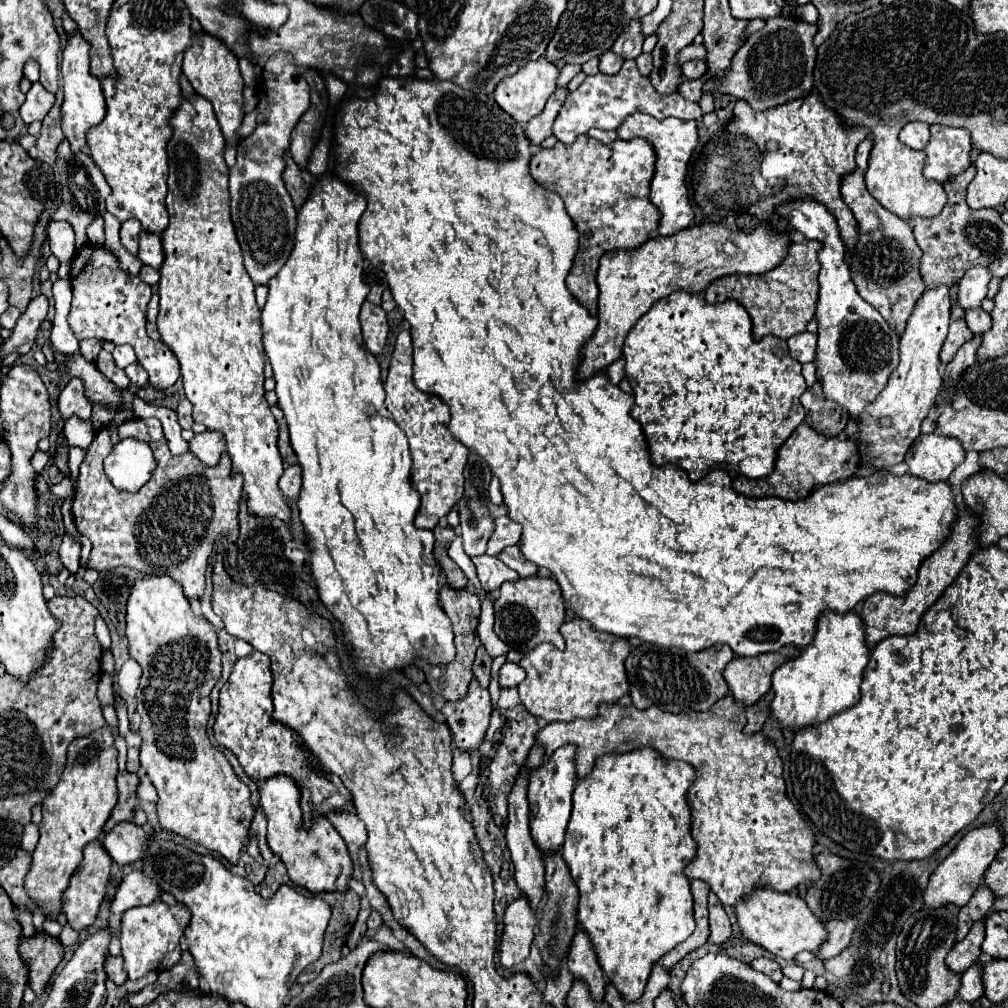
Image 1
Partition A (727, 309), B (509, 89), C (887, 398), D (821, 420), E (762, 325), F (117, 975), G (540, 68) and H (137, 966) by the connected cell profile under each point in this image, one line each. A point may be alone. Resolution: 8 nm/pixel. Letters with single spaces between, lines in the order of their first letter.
A
B G
C
D
E
F
H

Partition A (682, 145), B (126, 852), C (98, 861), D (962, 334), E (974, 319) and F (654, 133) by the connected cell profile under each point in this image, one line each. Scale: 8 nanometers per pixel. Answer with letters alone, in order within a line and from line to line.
A F
B
C
D
E

